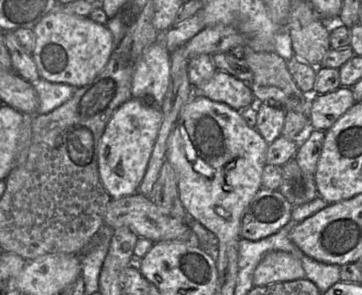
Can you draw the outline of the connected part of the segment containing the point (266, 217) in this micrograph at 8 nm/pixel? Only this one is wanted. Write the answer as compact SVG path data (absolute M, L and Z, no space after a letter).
M261 188L243 213L241 238L257 241L275 234L292 222L293 208L279 190Z

